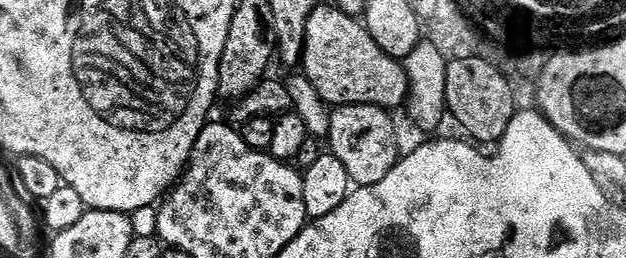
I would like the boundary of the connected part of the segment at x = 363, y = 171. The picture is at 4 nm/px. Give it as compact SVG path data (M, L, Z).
M344 104L331 112L331 133L329 135L330 155L336 156L349 170L352 185L364 188L373 186L393 170L401 158L399 136L395 133L395 124L391 121L392 113L386 108L372 104Z

